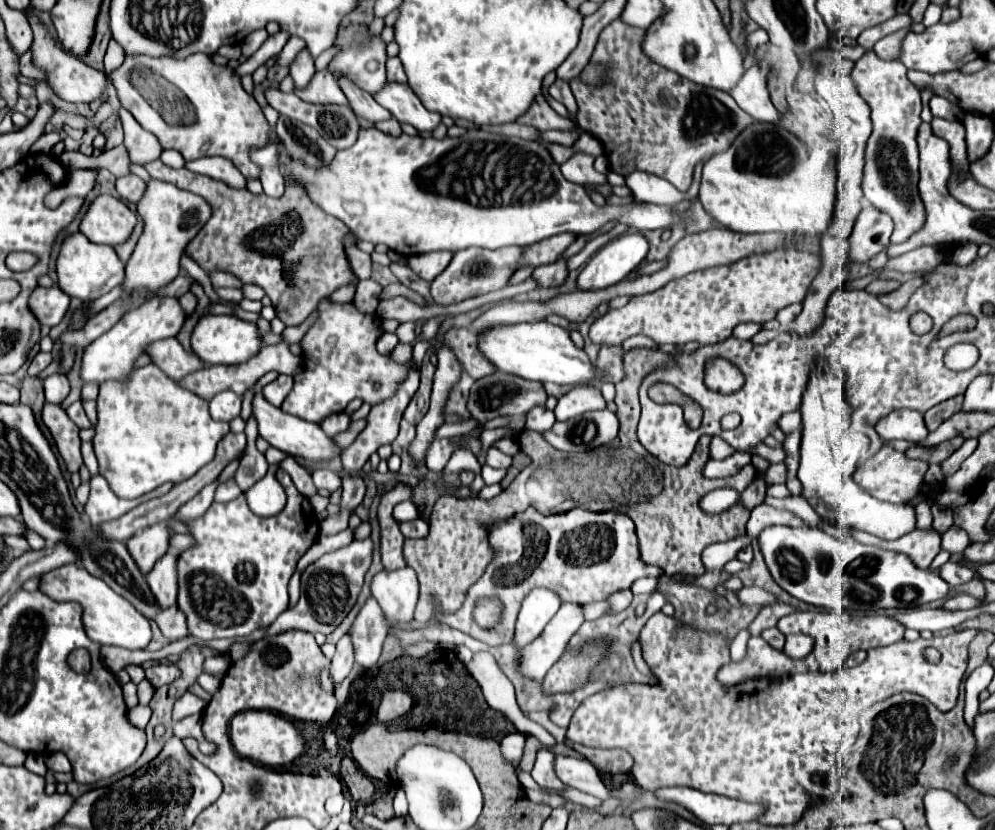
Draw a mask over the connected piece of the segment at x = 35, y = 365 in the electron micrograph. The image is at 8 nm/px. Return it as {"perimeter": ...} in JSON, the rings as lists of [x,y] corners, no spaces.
{"perimeter":[[[37,353],[35,355],[35,359],[31,361],[31,365],[29,365],[29,375],[31,377],[38,376],[48,365],[53,361],[53,356],[51,353]]]}

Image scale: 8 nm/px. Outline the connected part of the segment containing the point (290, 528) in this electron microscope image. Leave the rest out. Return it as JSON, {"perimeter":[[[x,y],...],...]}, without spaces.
{"perimeter":[[[277,469],[275,479],[287,493],[287,505],[281,513],[273,517],[259,517],[247,507],[247,499],[241,493],[229,503],[211,503],[205,515],[185,523],[189,535],[195,539],[195,545],[183,551],[177,559],[177,577],[179,577],[179,599],[177,605],[185,611],[189,635],[199,641],[223,639],[223,637],[243,637],[253,633],[259,627],[269,627],[279,613],[287,609],[289,595],[287,583],[295,573],[297,561],[307,553],[319,535],[319,521],[307,497],[303,497],[287,471]]]}

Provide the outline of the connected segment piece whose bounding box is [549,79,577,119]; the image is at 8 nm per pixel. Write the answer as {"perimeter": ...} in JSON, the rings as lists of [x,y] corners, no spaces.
{"perimeter":[[[555,79],[555,83],[549,87],[549,93],[553,99],[557,99],[559,103],[563,103],[569,111],[569,117],[575,119],[575,113],[577,113],[577,105],[575,105],[575,97],[567,85],[567,81],[563,79]]]}

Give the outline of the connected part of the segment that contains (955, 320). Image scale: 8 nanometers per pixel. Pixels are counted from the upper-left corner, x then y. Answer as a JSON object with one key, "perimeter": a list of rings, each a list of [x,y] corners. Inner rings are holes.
{"perimeter":[[[970,314],[964,316],[957,315],[951,318],[939,332],[939,337],[951,334],[956,331],[965,331],[973,329],[976,326],[976,319]]]}

